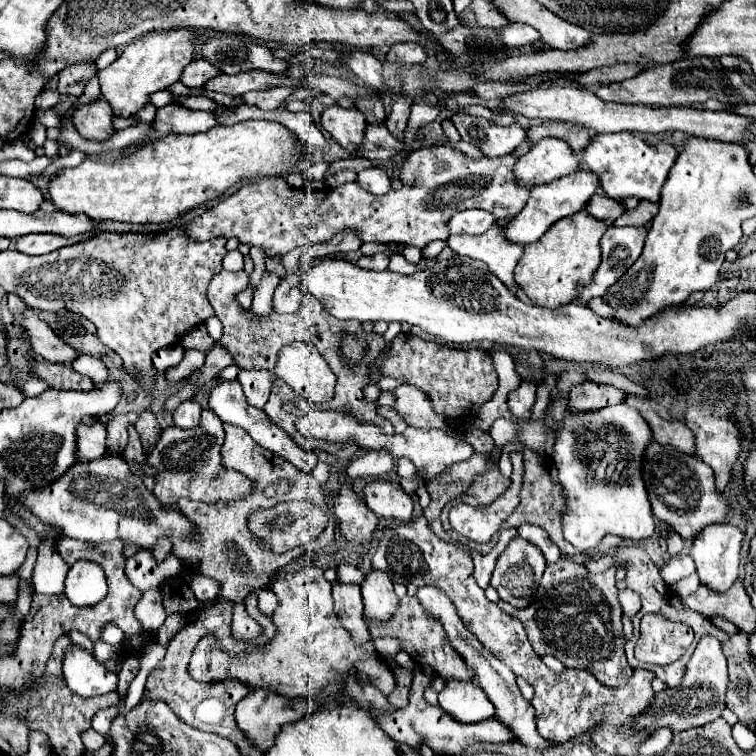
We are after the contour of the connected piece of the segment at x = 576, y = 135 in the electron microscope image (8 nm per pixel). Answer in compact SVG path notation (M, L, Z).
M548 121L548 123L542 123L538 127L530 127L528 131L528 139L532 143L544 139L544 137L558 137L558 139L564 139L566 143L570 143L572 151L576 155L582 155L584 149L590 145L590 141L594 139L594 131L584 127L584 125L574 125L574 123L562 123L562 121Z

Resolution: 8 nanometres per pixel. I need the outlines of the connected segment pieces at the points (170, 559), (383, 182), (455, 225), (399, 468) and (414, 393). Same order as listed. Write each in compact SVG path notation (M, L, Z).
M140 551L126 561L128 579L141 592L157 587L167 578L181 573L180 561L174 555L168 555L162 563L156 563L150 551Z
M368 167L358 173L358 183L372 193L384 193L390 187L390 177L382 167Z
M468 209L468 211L460 211L456 213L450 221L448 221L448 229L452 235L458 233L470 233L470 235L480 235L484 231L488 231L488 227L492 227L496 223L496 219L482 209Z
M402 457L402 459L396 461L396 473L398 473L400 477L404 477L404 479L414 479L414 477L416 477L416 467L412 465L410 459Z
M400 385L392 393L396 397L392 405L394 411L398 411L410 427L418 427L418 429L436 427L436 413L432 411L428 397L420 389L412 385Z

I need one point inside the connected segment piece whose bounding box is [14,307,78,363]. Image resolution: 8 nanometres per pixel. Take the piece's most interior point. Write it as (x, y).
(45, 344)

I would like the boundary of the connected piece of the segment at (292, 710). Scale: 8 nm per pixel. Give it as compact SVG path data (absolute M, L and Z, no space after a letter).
M252 689L252 691L248 693L248 697L244 697L244 699L238 703L238 707L236 707L236 723L238 723L240 731L244 733L244 737L248 739L248 743L250 743L254 749L266 753L266 751L272 747L274 737L276 737L276 733L280 731L280 725L284 725L284 723L294 723L294 721L306 717L308 713L312 713L312 711L316 711L316 709L318 709L316 703L290 703L288 699L284 699L284 697L280 697L280 695L272 695L270 691Z

